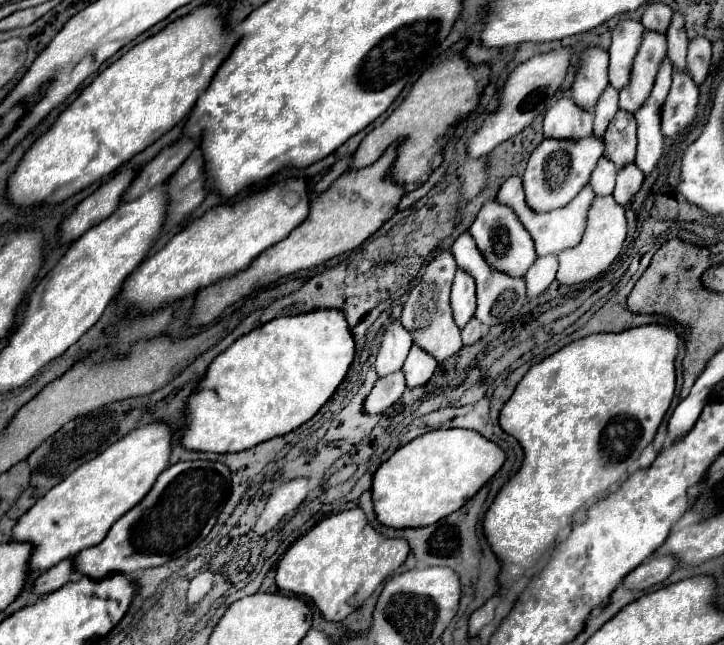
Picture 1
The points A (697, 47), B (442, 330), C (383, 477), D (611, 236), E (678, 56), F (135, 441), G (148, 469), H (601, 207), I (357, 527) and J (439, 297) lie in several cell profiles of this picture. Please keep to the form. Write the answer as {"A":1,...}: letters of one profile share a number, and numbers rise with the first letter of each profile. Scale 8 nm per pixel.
{"A":1,"B":2,"C":3,"D":4,"E":5,"F":6,"G":6,"H":4,"I":7,"J":2}

